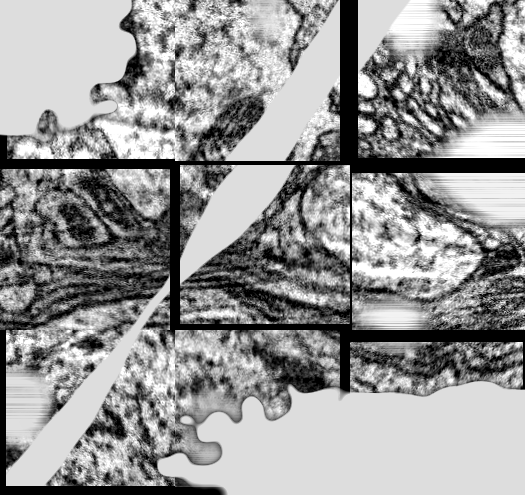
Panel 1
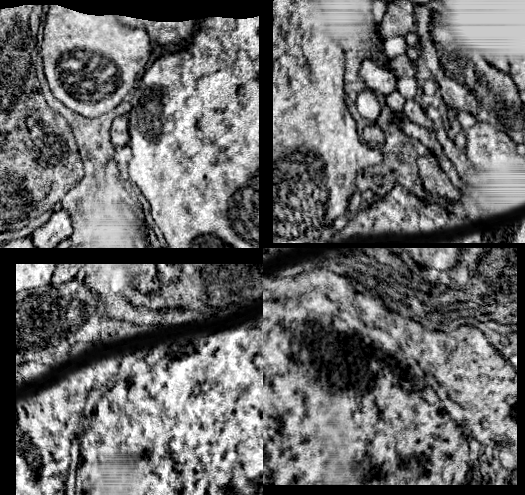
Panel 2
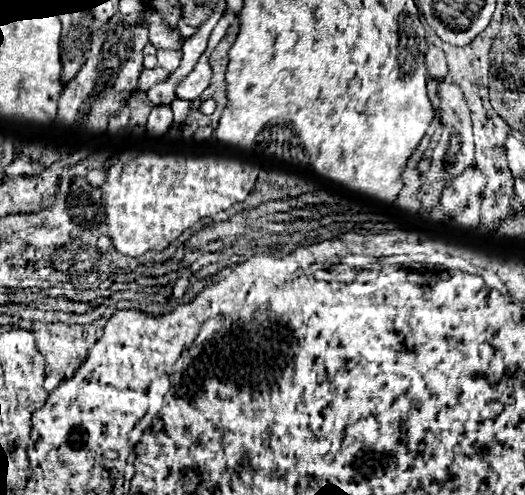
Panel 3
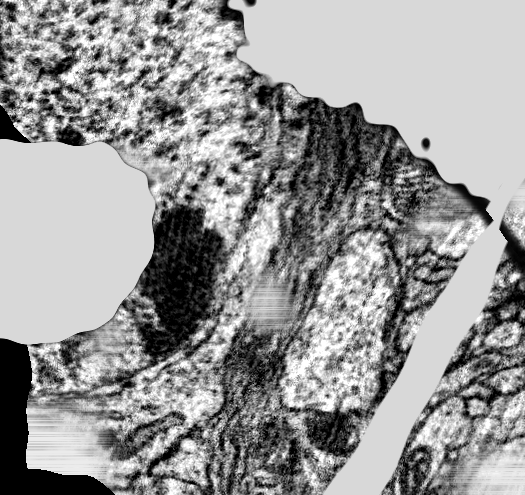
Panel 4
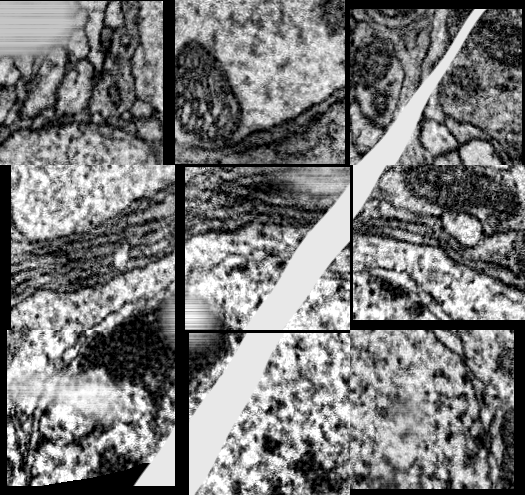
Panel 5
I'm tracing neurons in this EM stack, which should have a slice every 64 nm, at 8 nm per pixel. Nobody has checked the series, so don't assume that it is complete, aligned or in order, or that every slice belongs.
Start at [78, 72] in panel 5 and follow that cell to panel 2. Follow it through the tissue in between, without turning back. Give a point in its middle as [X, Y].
[433, 181]

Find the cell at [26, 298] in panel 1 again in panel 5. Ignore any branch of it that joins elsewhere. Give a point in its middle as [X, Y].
[466, 230]

